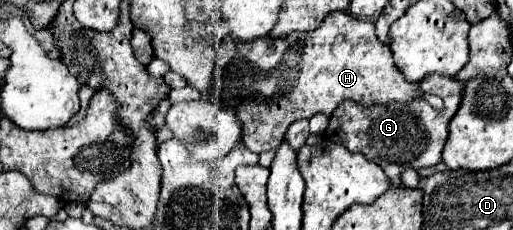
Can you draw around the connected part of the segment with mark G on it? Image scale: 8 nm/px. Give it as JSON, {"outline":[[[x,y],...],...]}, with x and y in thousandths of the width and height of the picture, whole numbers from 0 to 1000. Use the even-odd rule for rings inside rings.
{"outline":[[[840,322],[821,357],[825,409],[848,409],[864,435],[864,470],[840,470],[825,426],[809,426],[801,443],[762,443],[762,452],[696,452],[688,435],[673,435],[657,461],[657,478],[641,513],[641,548],[634,591],[645,617],[669,626],[684,661],[704,661],[715,696],[739,713],[750,757],[758,765],[762,800],[774,817],[782,809],[782,748],[793,730],[832,730],[860,704],[860,661],[871,609],[871,557],[879,513],[887,504],[899,417],[903,365],[887,339],[864,339],[856,322]]]}

